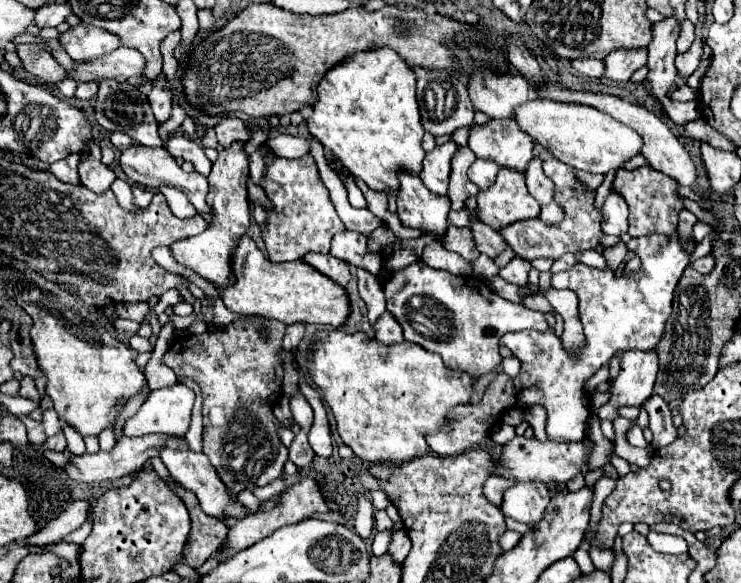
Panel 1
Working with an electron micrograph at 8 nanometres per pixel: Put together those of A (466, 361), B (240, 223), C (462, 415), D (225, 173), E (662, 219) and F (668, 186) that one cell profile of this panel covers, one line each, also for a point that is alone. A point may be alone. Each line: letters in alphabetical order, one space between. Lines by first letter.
A
B D
C
E F

